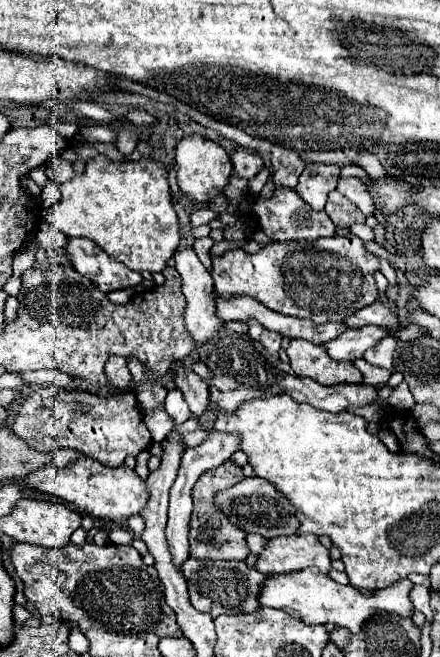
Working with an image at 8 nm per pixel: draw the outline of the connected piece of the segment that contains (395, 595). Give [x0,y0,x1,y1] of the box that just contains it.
[260,566,416,634]

